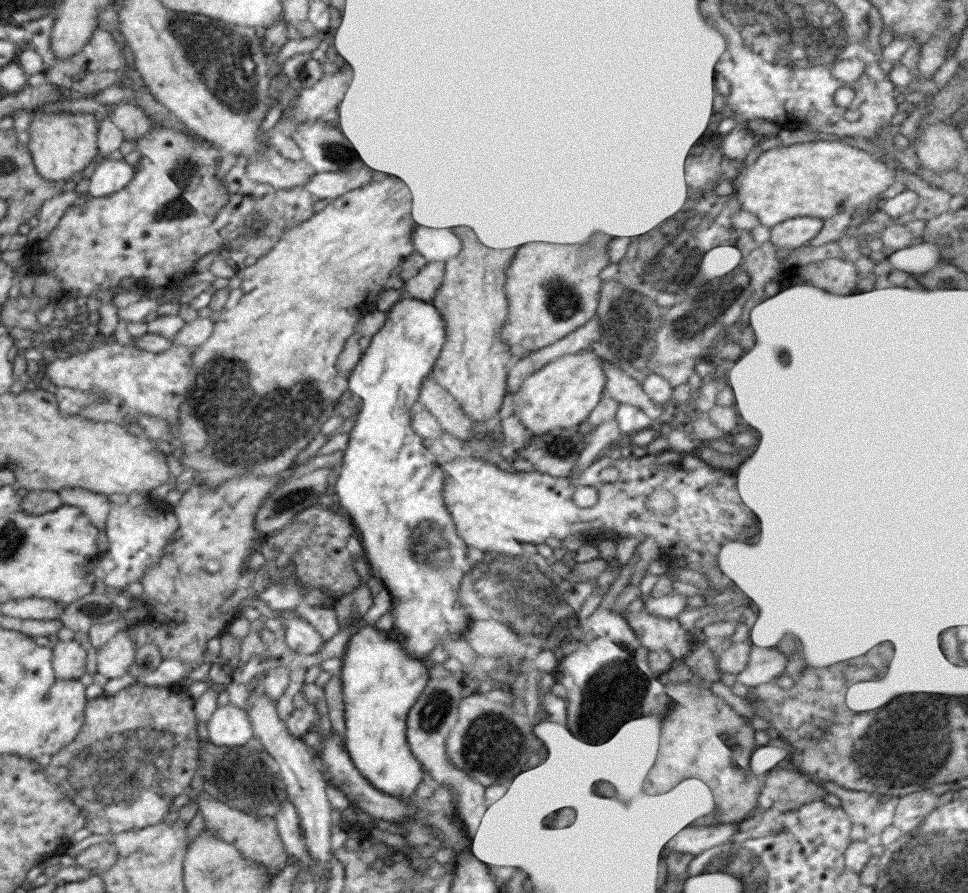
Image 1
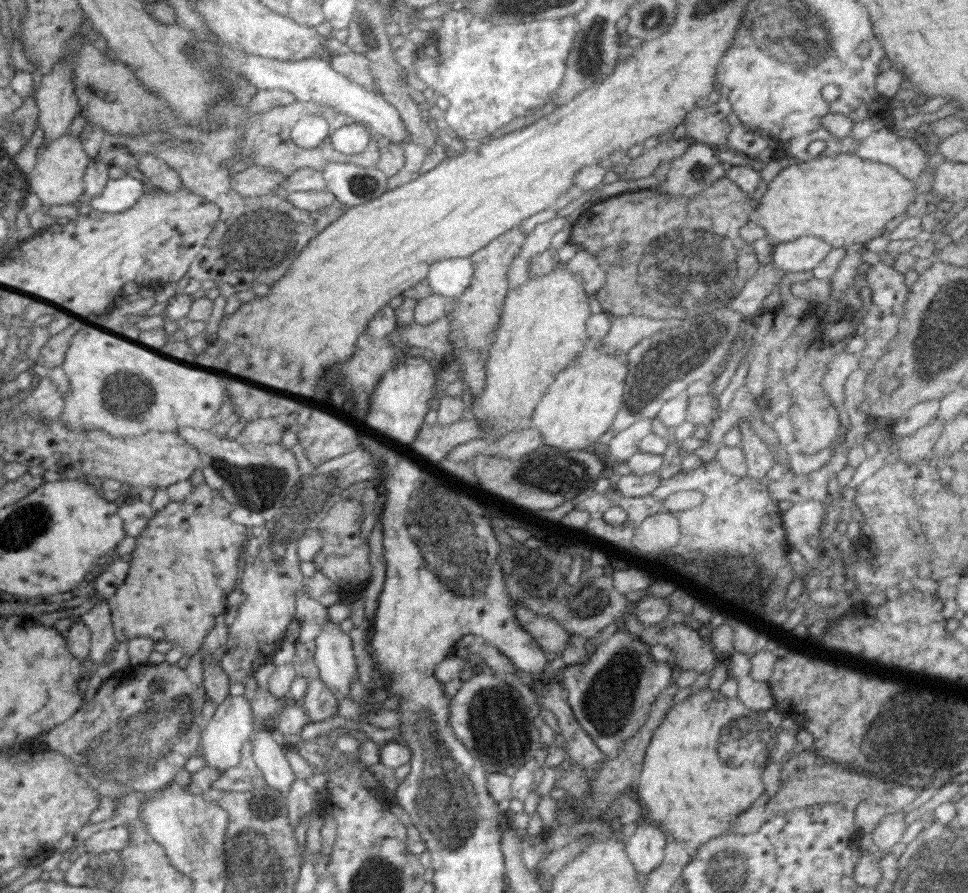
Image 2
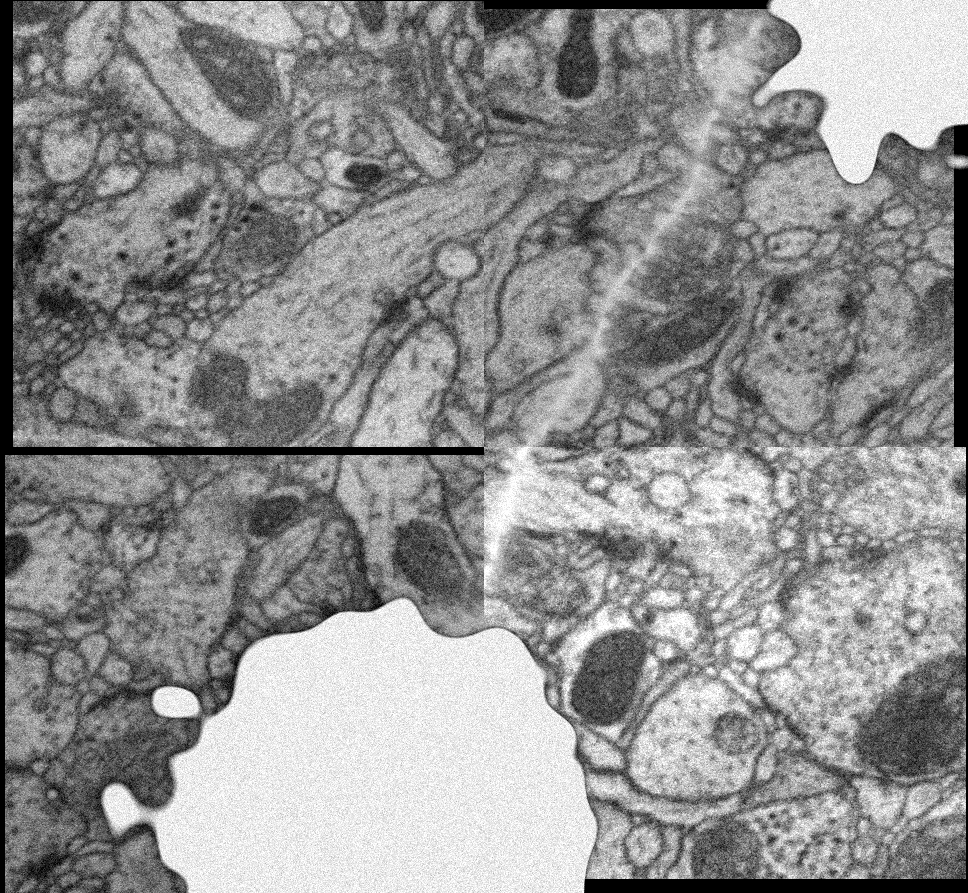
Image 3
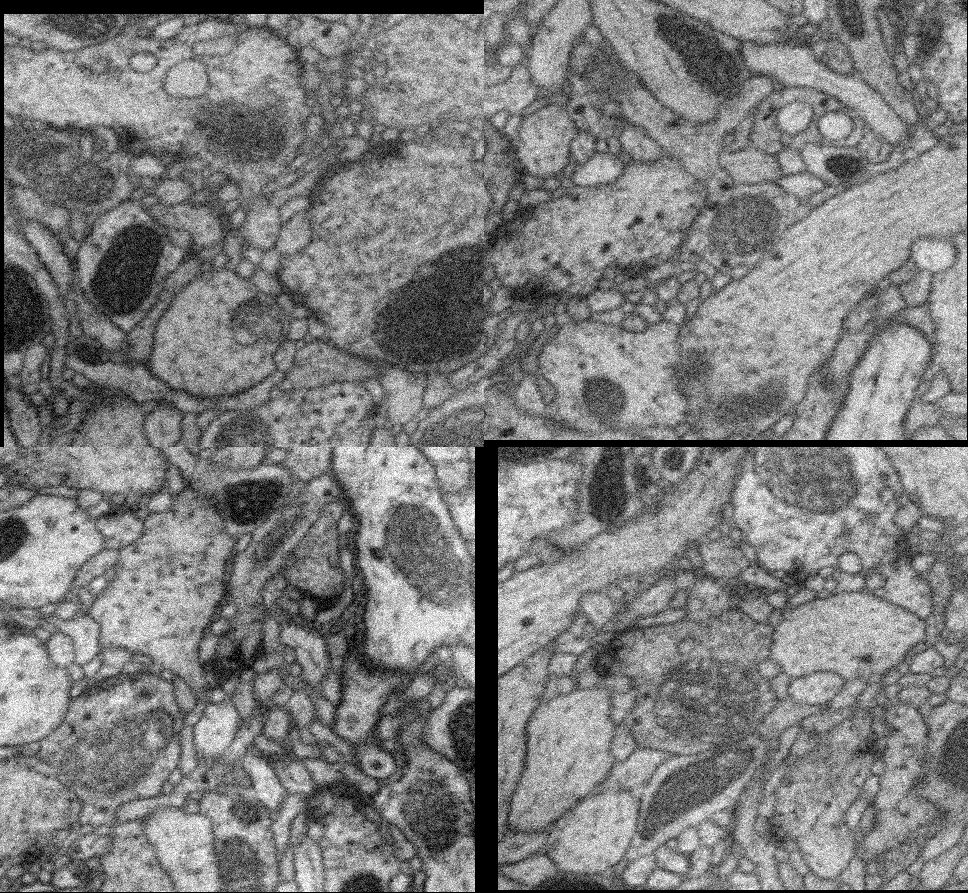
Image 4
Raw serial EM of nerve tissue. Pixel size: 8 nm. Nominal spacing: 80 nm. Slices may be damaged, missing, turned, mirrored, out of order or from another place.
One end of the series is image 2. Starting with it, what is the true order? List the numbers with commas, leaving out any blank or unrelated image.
2, 4, 3, 1

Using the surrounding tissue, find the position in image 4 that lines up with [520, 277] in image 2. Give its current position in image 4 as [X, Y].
[538, 707]

